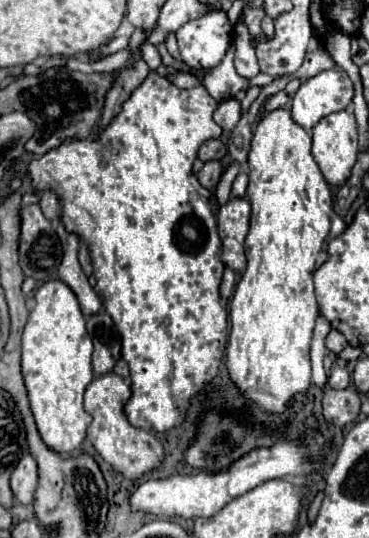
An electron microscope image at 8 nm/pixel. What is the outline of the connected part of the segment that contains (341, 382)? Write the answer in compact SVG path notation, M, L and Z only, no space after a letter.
M333 367L331 375L329 375L329 385L333 389L345 389L345 387L349 387L349 383L351 383L351 375L347 373L347 369Z

